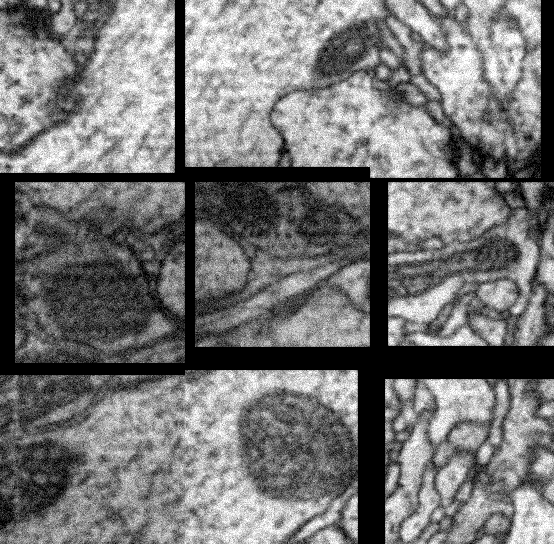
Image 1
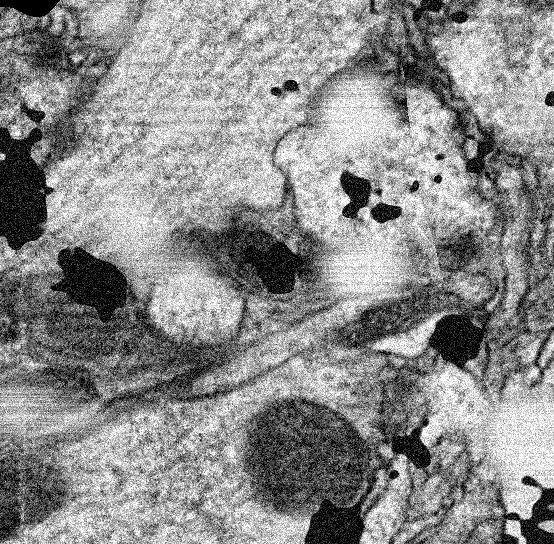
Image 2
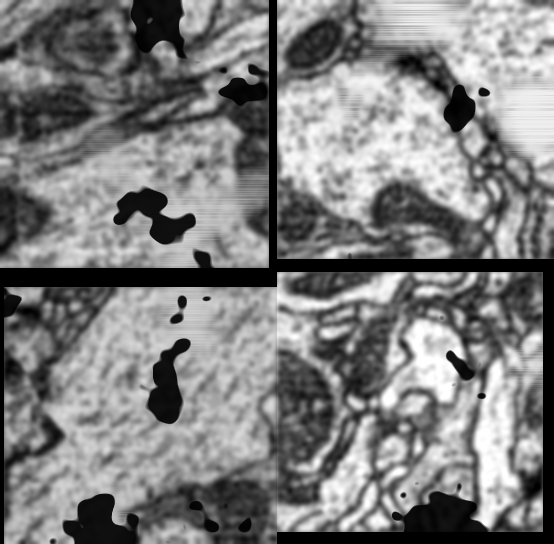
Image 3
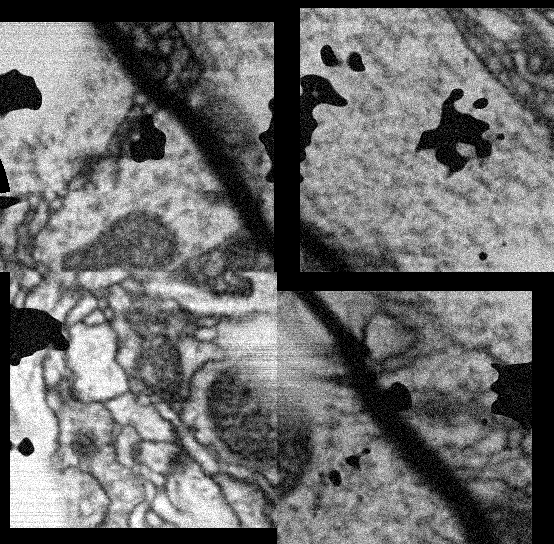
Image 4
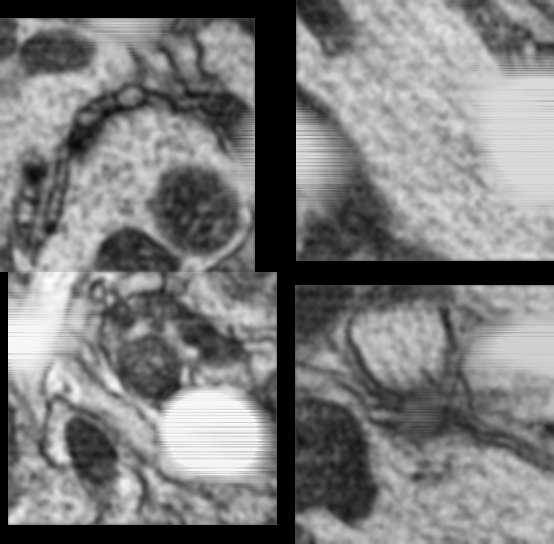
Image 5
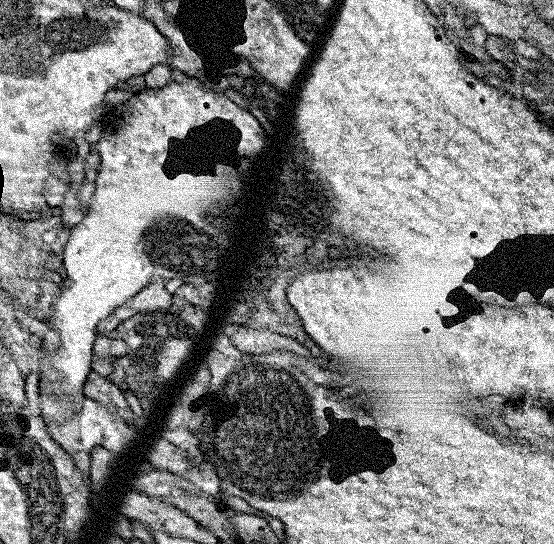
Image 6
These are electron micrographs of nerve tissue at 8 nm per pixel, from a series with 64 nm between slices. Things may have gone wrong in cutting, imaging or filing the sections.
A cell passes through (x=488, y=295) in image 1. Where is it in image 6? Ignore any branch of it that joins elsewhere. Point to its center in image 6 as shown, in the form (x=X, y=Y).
(x=153, y=297)

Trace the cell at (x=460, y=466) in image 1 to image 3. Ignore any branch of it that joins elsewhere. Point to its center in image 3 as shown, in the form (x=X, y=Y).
(x=394, y=450)

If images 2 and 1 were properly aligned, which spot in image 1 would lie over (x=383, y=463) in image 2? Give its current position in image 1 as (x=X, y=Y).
(x=392, y=458)

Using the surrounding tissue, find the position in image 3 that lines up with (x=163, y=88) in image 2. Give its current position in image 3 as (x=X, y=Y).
(x=149, y=337)

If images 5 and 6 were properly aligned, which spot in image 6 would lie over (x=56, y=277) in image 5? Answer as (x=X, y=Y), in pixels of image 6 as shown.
(x=79, y=317)

